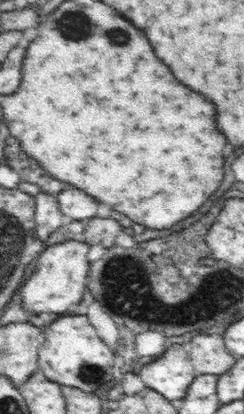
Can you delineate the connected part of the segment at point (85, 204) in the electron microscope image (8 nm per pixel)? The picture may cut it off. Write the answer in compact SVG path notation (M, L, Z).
M71 187L61 190L57 193L57 199L61 211L77 221L86 221L94 218L101 213L97 203L90 195L84 191L79 191L77 187Z

